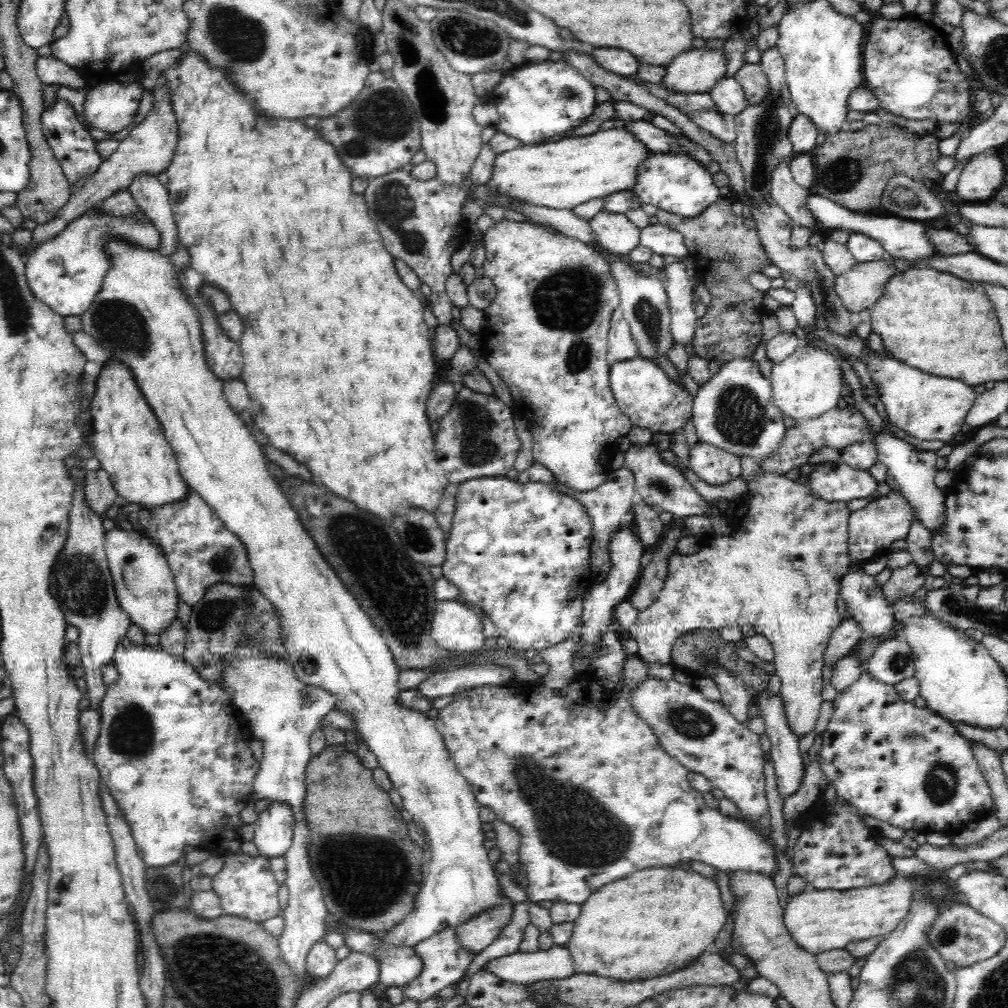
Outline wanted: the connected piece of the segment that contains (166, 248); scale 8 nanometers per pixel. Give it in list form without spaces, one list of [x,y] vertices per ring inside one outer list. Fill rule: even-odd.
[[[144,175],[136,177],[129,184],[129,191],[139,210],[151,219],[152,225],[160,235],[160,246],[157,251],[162,256],[172,256],[178,250],[180,242],[169,190],[158,181],[157,176]]]

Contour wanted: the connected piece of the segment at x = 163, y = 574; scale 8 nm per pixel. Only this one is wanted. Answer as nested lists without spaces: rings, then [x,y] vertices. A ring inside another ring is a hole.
[[[116,526],[106,533],[104,550],[119,608],[128,614],[130,624],[136,624],[144,636],[159,635],[178,620],[179,595],[175,578],[159,546],[144,538],[137,529],[128,532]]]

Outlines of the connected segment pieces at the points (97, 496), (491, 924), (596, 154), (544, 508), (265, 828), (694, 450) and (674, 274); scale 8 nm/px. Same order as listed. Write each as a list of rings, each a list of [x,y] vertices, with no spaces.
[[[101,469],[97,472],[88,471],[84,480],[84,494],[87,505],[102,520],[106,518],[106,511],[119,501],[108,473]]]
[[[501,894],[497,906],[492,910],[485,911],[455,928],[459,943],[467,948],[467,951],[480,954],[499,937],[503,928],[511,921],[513,912],[514,903]]]
[[[614,127],[613,129],[609,130],[598,130],[594,133],[588,135],[580,135],[580,136],[566,136],[562,137],[559,140],[554,140],[550,142],[542,142],[538,145],[526,145],[523,144],[522,146],[517,146],[511,150],[503,151],[501,153],[496,154],[492,166],[491,177],[486,182],[486,189],[488,191],[492,191],[492,198],[488,198],[488,200],[482,200],[480,202],[481,208],[484,210],[488,205],[490,207],[500,207],[501,202],[499,202],[499,198],[508,201],[508,205],[510,208],[508,210],[513,209],[511,208],[512,203],[522,203],[522,204],[530,204],[532,206],[537,207],[548,207],[551,209],[566,209],[566,210],[574,210],[574,208],[578,208],[578,206],[587,206],[589,200],[595,198],[604,198],[609,194],[615,193],[616,191],[630,191],[632,186],[635,185],[636,177],[638,176],[638,167],[643,164],[643,161],[646,160],[647,155],[650,151],[633,135],[630,131],[622,127]]]
[[[507,476],[480,477],[471,478],[458,484],[453,513],[450,537],[447,540],[444,562],[442,562],[441,568],[443,576],[458,587],[460,599],[469,605],[476,604],[476,606],[480,606],[498,628],[497,637],[504,636],[504,638],[507,638],[509,646],[516,650],[532,649],[539,652],[548,648],[548,646],[554,646],[554,644],[562,642],[564,638],[568,638],[580,620],[580,614],[584,611],[583,597],[590,589],[588,584],[578,584],[578,582],[570,584],[578,576],[588,576],[588,570],[590,570],[588,566],[591,565],[592,521],[583,505],[568,494],[556,491],[551,483],[518,483]]]
[[[273,801],[266,810],[258,814],[254,824],[254,843],[262,857],[280,857],[292,846],[296,817],[289,805]]]
[[[699,440],[690,447],[691,471],[712,486],[720,486],[741,476],[741,458]]]
[[[684,257],[662,269],[666,272],[663,280],[668,295],[668,302],[672,316],[672,335],[676,345],[688,347],[693,345],[696,338],[698,318],[694,313],[694,303],[697,297],[690,289],[691,278],[686,272]]]

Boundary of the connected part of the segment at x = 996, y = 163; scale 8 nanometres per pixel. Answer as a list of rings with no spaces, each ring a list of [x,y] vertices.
[[[993,150],[976,154],[963,164],[955,191],[968,203],[986,202],[1005,184],[1006,160]]]

